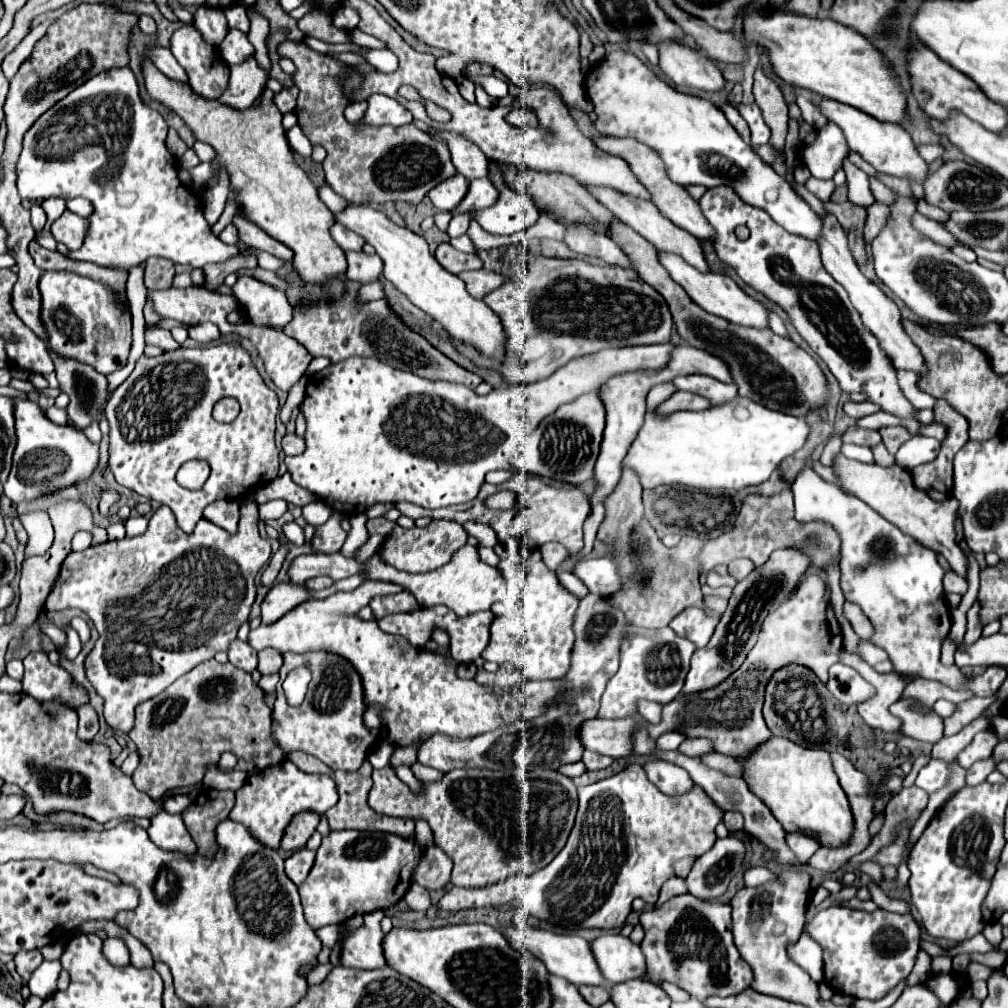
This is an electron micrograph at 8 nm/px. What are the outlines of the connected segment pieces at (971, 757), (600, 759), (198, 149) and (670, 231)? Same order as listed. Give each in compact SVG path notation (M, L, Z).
M985 729L985 731L977 733L975 739L959 753L959 765L963 769L969 769L975 761L987 759L995 745L997 745L997 735L991 729Z
M585 751L581 761L585 763L587 771L599 771L599 769L605 769L605 767L609 767L609 765L613 763L613 759L611 759L611 757L605 757L605 755L595 755L595 753L591 753L591 751Z
M199 141L193 145L193 151L197 153L197 157L199 157L201 161L213 161L213 159L215 159L215 151L213 151L213 147L203 145L203 143L199 143Z
M589 189L591 195L601 201L615 217L619 217L625 225L629 225L631 229L635 229L641 237L645 237L659 253L675 253L681 255L689 265L693 265L699 271L711 271L709 263L705 259L705 253L701 249L701 241L697 237L693 237L689 231L683 231L681 227L673 225L667 217L663 217L663 213L659 213L659 209L651 203L651 201L643 201L637 197L627 197L621 193L615 193L615 189Z

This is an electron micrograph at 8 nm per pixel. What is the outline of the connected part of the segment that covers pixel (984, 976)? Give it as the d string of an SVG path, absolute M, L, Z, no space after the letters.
M971 963L967 969L965 969L965 975L969 981L987 981L991 977L995 969L987 967L987 965L979 965L979 963Z

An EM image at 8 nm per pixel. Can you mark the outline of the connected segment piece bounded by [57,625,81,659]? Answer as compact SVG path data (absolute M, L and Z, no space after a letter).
M65 625L65 627L63 627L63 631L65 631L65 635L67 635L67 641L65 641L65 645L57 647L57 651L59 651L61 655L65 655L67 659L75 659L75 657L77 657L77 653L81 651L79 635L77 635L77 631L75 631L71 625Z

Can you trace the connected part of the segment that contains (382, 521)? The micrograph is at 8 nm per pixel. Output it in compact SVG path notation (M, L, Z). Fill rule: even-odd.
M379 517L379 519L369 519L367 521L367 531L369 531L369 535L373 535L373 533L379 533L379 535L389 535L393 529L397 527L397 523L391 523L391 521L387 521L385 517Z

